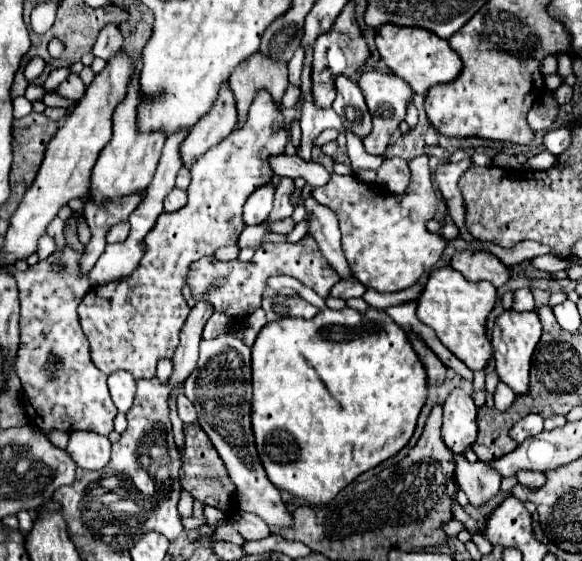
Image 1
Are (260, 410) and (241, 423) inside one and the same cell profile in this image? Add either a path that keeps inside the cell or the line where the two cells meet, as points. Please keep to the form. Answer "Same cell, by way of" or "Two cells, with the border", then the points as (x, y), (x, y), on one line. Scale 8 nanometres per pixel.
Two cells, with the border (250, 348), (252, 350), (252, 400), (250, 413), (252, 433), (264, 473), (267, 473), (267, 478), (271, 481), (271, 484), (276, 486), (281, 492)

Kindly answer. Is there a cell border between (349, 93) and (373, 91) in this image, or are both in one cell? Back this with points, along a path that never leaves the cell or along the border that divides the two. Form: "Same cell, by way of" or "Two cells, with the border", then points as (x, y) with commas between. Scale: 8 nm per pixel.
Two cells, with the border (358, 84), (359, 88), (361, 89), (361, 92), (363, 93), (372, 120), (372, 128), (370, 134), (362, 139)

